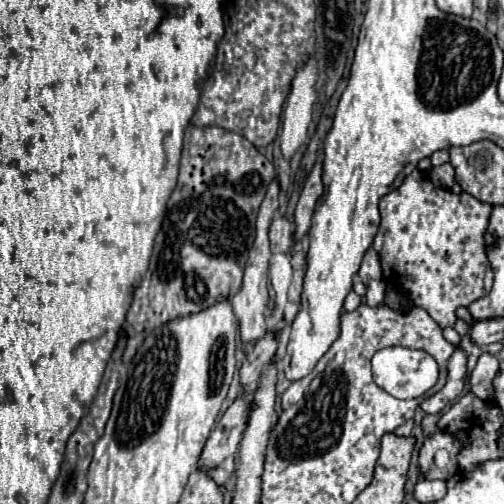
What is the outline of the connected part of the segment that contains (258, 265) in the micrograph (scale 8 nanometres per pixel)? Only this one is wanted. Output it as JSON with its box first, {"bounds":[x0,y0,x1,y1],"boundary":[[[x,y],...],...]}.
{"bounds":[231,180,279,350],"boundary":[[[273,180],[273,182],[269,184],[269,188],[267,188],[265,200],[263,200],[261,210],[259,210],[259,216],[257,216],[257,238],[255,238],[255,244],[253,244],[253,256],[249,256],[249,260],[247,260],[247,264],[245,264],[243,286],[241,286],[241,290],[231,298],[233,312],[235,312],[237,320],[239,320],[241,338],[243,338],[243,342],[245,342],[245,348],[247,348],[247,350],[251,348],[251,342],[263,338],[265,332],[267,332],[267,326],[265,326],[265,308],[267,308],[267,302],[269,302],[269,294],[267,294],[267,266],[269,266],[269,258],[271,258],[267,230],[269,230],[271,218],[273,218],[273,214],[277,212],[277,208],[279,208],[279,182]]]}

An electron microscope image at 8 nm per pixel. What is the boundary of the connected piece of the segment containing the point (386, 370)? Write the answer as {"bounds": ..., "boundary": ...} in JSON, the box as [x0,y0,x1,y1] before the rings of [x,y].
{"bounds":[371,346,439,400],"boundary":[[[403,346],[383,348],[381,352],[377,352],[373,356],[371,364],[373,364],[375,382],[395,398],[405,398],[405,400],[419,398],[429,388],[433,388],[439,380],[439,366],[437,366],[435,358],[431,354],[427,354],[425,350],[411,350],[411,348],[403,348]]]}

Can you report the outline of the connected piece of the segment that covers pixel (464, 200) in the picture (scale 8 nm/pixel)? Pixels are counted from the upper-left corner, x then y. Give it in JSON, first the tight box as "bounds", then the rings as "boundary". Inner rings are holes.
{"bounds":[373,170,493,328],"boundary":[[[413,170],[397,192],[389,192],[379,202],[383,218],[373,250],[379,254],[383,274],[395,274],[413,302],[425,308],[441,328],[455,324],[457,306],[469,306],[491,290],[493,270],[485,256],[483,240],[491,208],[491,204],[479,202],[467,192],[453,194],[433,188],[427,174],[419,170]],[[399,212],[405,212],[405,218],[399,218]]]}

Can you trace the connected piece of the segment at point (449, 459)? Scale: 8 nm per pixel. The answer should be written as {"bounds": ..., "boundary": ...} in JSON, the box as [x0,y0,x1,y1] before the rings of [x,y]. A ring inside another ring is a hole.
{"bounds":[419,430,463,480],"boundary":[[[437,430],[435,434],[427,436],[421,452],[419,452],[419,468],[425,472],[427,478],[447,480],[447,476],[455,476],[459,472],[457,456],[463,450],[463,444],[447,434]],[[443,460],[443,464],[439,464]]]}

